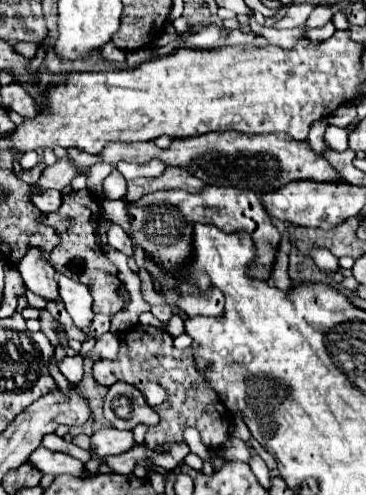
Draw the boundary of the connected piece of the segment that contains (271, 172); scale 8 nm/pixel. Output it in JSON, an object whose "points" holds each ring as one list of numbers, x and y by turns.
{"points":[[210,132,192,138,172,140,172,144,160,150,154,142,136,142,136,144,122,144,110,142,100,152,100,160,106,164,116,166,120,160,144,164,150,160,162,160,166,166,180,166,186,168,192,176,200,178,210,186,232,186,240,190,252,190,256,194,266,194,270,190,278,190,280,186,294,182,294,178,304,176,306,172,306,152,310,150,310,178,314,182,344,182,342,176,330,166,330,162,314,152,308,142,300,142,290,138,286,132,274,132,260,138,260,150,256,150,256,138,238,132]]}

